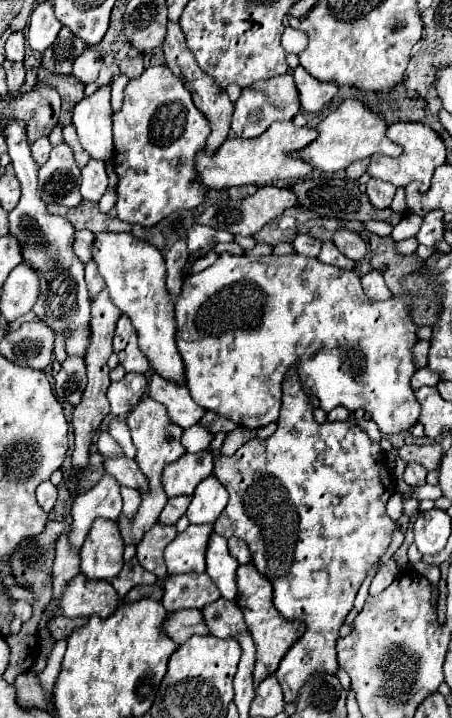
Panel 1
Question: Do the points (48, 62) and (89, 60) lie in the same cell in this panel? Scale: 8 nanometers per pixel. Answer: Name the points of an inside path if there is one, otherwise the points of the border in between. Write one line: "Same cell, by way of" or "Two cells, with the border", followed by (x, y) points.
Two cells, with the border (71, 74), (73, 62), (77, 59), (77, 56), (80, 56), (85, 51), (85, 48), (87, 46)

